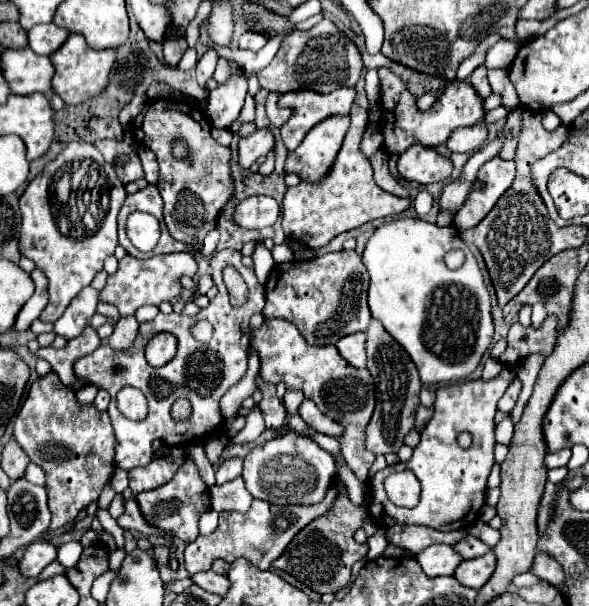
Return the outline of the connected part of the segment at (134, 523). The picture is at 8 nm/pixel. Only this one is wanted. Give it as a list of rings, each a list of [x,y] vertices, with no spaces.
[[[134,498],[124,500],[124,514],[118,518],[118,526],[124,530],[138,530],[142,534],[162,534],[160,530],[152,528],[140,514],[138,502]]]

